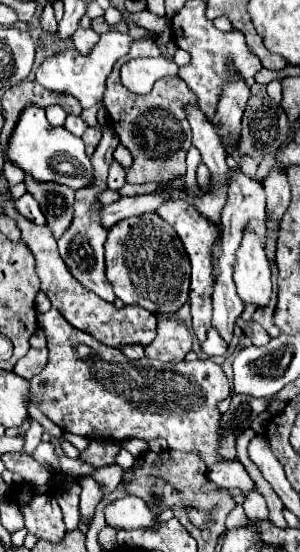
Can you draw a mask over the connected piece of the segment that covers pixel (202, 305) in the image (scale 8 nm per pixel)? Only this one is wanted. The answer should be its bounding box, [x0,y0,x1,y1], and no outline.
[157,199,219,343]

